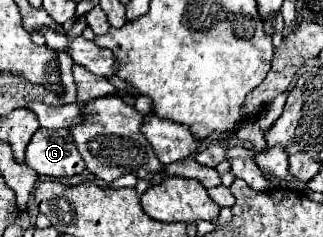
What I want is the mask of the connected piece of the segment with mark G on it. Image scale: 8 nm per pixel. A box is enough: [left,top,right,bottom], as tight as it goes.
[24,127,86,177]

